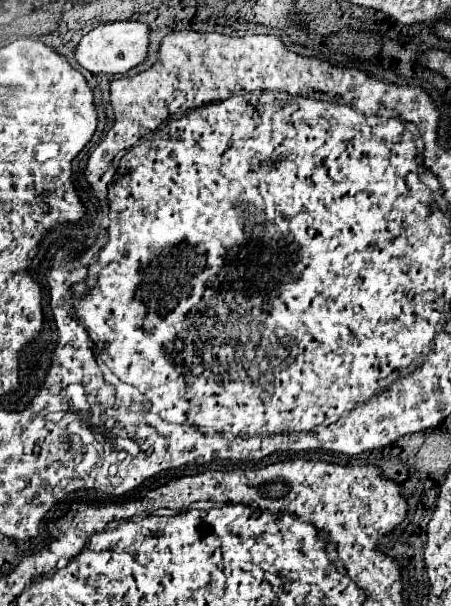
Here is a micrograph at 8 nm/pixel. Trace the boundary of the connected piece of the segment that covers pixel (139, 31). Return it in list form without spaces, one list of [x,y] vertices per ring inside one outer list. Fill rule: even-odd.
[[[118,21],[118,23],[104,23],[86,33],[74,49],[76,61],[88,69],[90,73],[108,73],[120,75],[130,71],[132,67],[140,65],[146,59],[148,47],[148,27],[136,21]]]

